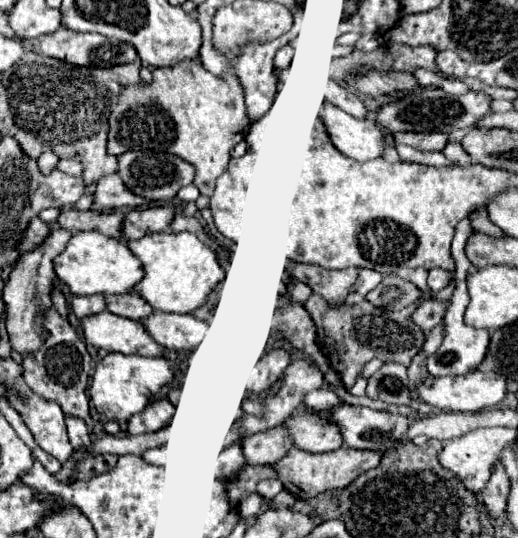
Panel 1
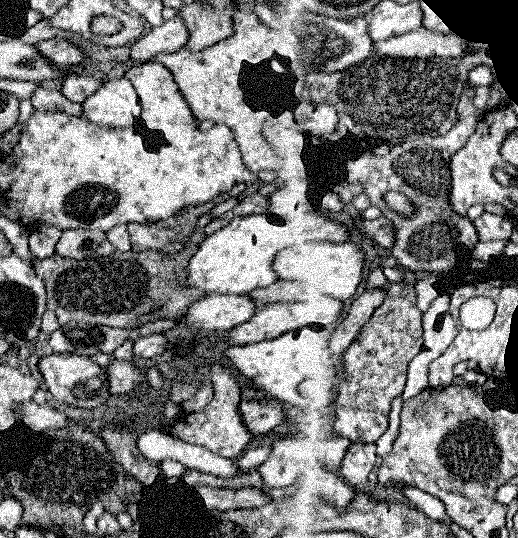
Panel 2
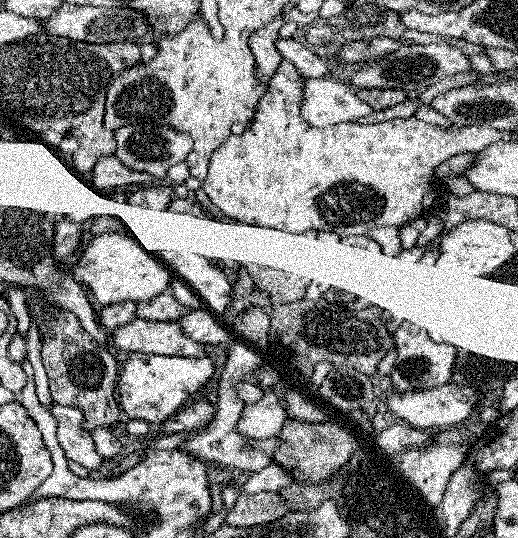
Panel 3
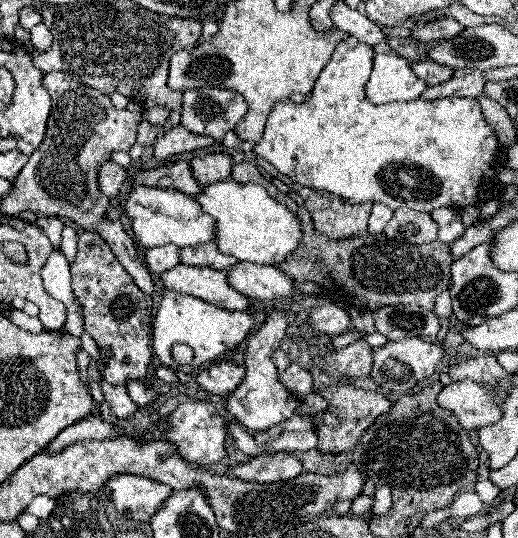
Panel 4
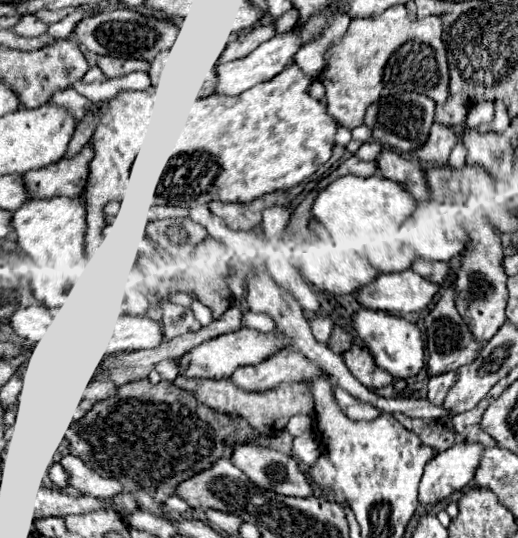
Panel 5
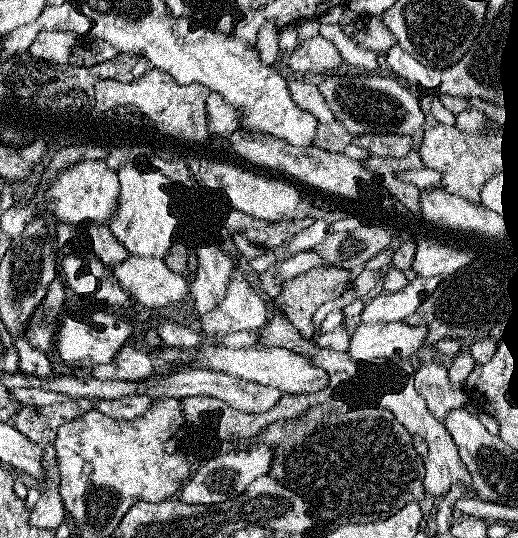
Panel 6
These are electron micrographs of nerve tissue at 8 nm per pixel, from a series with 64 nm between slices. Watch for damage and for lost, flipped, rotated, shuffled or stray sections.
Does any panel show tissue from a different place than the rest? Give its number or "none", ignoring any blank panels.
none

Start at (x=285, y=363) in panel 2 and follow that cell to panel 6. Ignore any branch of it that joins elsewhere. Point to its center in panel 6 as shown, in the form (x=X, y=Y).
(x=88, y=339)

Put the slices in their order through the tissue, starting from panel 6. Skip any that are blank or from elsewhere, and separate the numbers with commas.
6, 5, 1, 3, 4, 2

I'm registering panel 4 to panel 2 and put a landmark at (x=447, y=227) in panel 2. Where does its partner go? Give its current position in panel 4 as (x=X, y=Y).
(x=54, y=169)

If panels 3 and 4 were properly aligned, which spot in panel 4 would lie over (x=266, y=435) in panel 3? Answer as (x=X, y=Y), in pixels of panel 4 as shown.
(x=289, y=395)

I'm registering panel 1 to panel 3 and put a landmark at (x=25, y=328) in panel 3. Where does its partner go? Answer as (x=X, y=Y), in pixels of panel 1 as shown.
(x=5, y=316)

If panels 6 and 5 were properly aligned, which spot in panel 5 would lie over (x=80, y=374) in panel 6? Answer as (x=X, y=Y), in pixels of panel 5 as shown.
(x=406, y=382)

